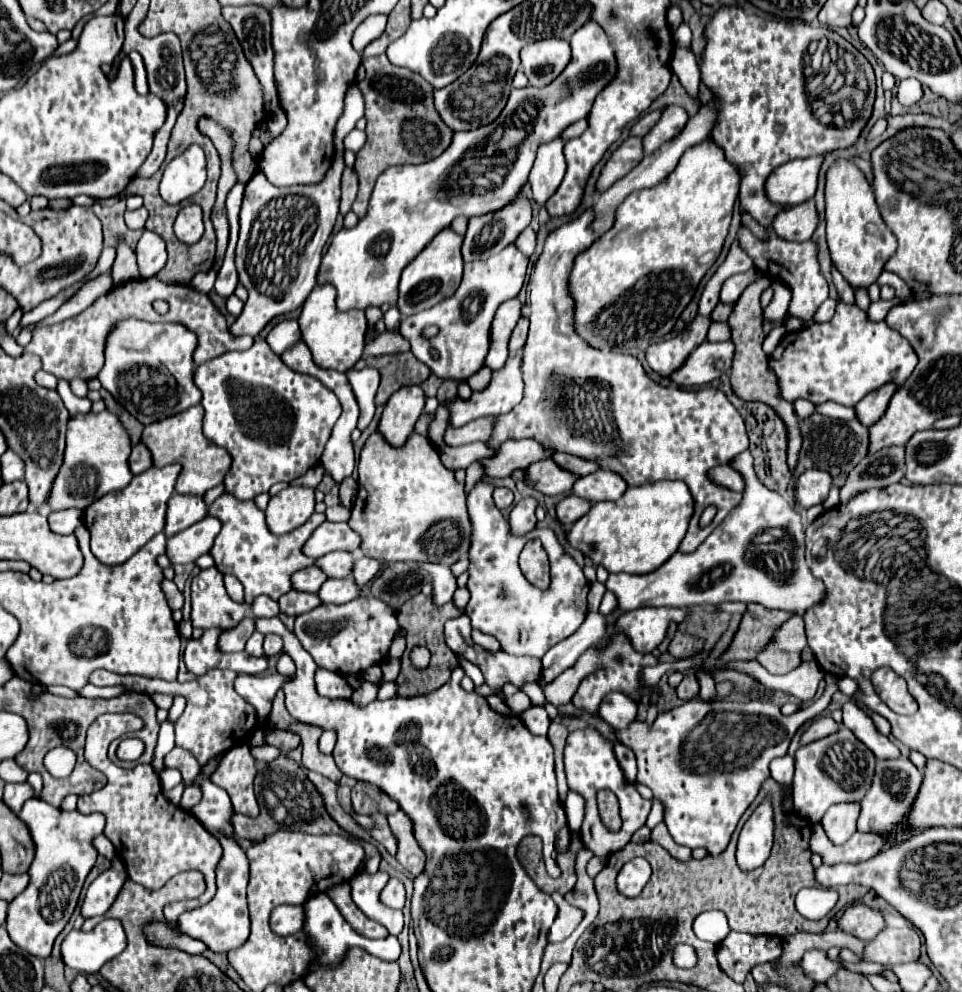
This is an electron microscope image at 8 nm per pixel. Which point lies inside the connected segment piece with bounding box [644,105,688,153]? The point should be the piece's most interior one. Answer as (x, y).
(673, 120)

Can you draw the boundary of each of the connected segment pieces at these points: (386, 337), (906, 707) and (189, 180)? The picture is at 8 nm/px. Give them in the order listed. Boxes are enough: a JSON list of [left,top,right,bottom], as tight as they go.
[[364,331,410,357],[871,667,918,715],[160,145,206,205]]

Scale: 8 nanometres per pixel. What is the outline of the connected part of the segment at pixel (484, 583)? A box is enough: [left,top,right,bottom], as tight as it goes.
[466,481,588,659]

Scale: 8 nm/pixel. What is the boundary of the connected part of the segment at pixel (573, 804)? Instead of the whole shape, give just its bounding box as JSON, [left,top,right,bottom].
[564,791,584,835]

